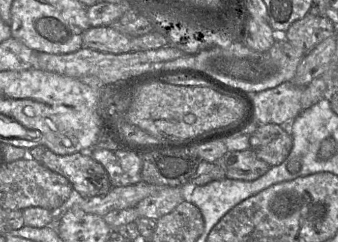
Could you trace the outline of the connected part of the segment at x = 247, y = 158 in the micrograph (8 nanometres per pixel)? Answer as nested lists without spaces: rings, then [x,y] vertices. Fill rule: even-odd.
[[[250,149],[227,151],[215,163],[223,169],[227,179],[243,181],[253,181],[264,175],[271,167]]]

